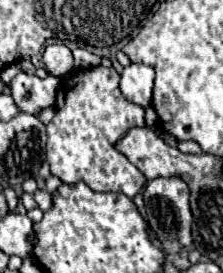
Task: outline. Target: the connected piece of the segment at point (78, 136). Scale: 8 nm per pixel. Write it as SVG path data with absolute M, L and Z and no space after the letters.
M94 67L76 71L68 79L62 79L58 91L56 115L46 125L48 145L46 157L52 175L60 177L64 183L84 181L92 191L118 191L134 197L146 183L146 177L114 149L114 143L130 129L144 125L144 109L126 101L118 89L120 75L116 69Z

